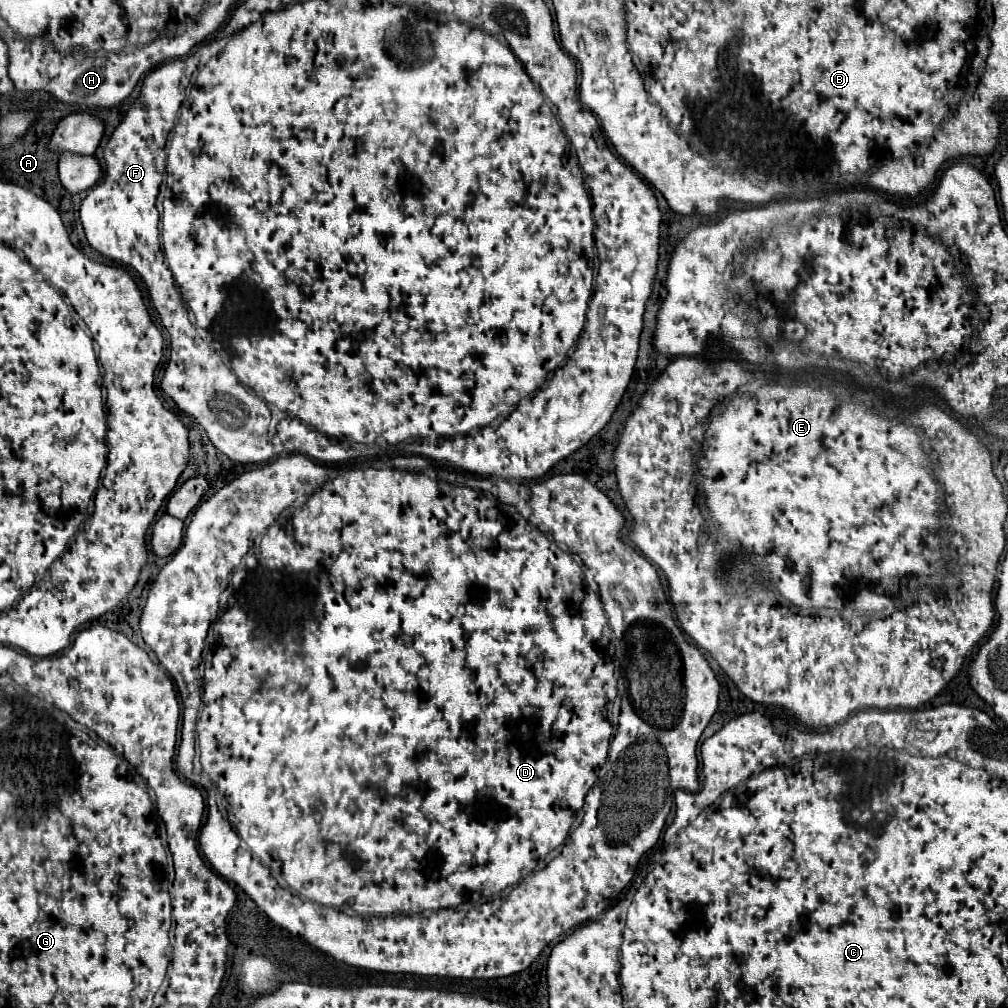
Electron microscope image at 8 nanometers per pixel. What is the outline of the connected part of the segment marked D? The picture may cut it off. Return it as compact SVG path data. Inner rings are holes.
M294 453L294 455L286 455L286 457L280 457L280 459L276 459L276 461L270 461L270 463L266 463L266 465L262 465L262 467L260 467L260 469L256 469L256 471L248 471L248 473L244 473L244 475L240 475L240 477L238 477L238 479L234 479L234 481L232 481L232 483L228 483L228 485L224 485L224 487L222 487L222 489L218 489L218 491L216 491L216 493L214 493L214 495L212 495L212 497L210 497L210 499L208 499L208 501L204 501L204 503L202 503L202 505L200 505L200 507L198 507L198 511L196 511L196 513L194 513L194 515L192 515L192 521L190 521L190 525L188 525L188 529L186 529L186 535L184 535L184 541L182 541L182 547L180 547L180 549L178 549L178 551L176 551L176 553L174 553L174 557L172 557L172 559L170 559L170 561L168 561L168 563L166 563L166 565L164 565L164 567L162 567L162 571L160 571L160 573L158 573L158 577L156 577L156 581L154 581L154 585L152 585L152 589L150 589L150 593L148 593L148 599L146 599L146 605L144 605L144 611L142 611L142 617L140 617L140 631L142 631L142 637L144 637L144 641L146 641L146 645L148 645L148 647L150 647L150 649L152 649L152 651L154 651L154 653L156 653L156 657L158 657L158 661L160 661L160 665L162 665L162 667L164 667L164 669L166 669L166 671L168 671L168 673L170 673L170 677L172 677L172 679L174 679L174 683L176 683L176 687L178 687L178 693L179 693L179 695L180 695L180 697L181 697L181 698L182 698L182 703L183 703L183 705L184 705L184 713L183 713L183 728L182 728L182 741L180 741L180 749L178 749L178 759L176 759L176 761L178 761L178 769L180 769L180 773L182 773L182 775L184 775L184 777L186 777L186 779L190 779L190 783L192 783L192 782L191 782L191 781L194 781L194 783L196 783L196 785L200 785L200 787L204 787L204 789L206 789L206 791L208 791L208 795L210 795L210 797L208 797L208 821L206 821L206 825L204 825L204 827L202 827L202 831L200 831L200 849L202 849L202 851L204 851L204 855L206 855L206 859L208 859L208 861L210 861L210 865L212 865L212 867L214 867L214 869L216 869L216 873L220 873L220 875L222 875L222 877L224 877L224 879L230 879L230 881L234 881L234 883L236 883L236 885L238 885L238 887L242 887L242 889L244 889L244 891L246 891L246 893L248 893L248 897L250 897L250 899L252 899L252 901L254 901L254 903L256 903L256 905L258 905L258 907L260 907L260 909L262 909L262 911L264 911L264 913L266 913L266 915L268 915L268 917L270 917L270 919L272 919L272 921L274 921L274 923L276 923L276 925L280 925L280 927L284 927L284 929L288 929L288 931L290 931L290 933L292 933L292 935L298 935L298 937L302 937L302 939L304 939L304 941L306 941L306 943L310 943L310 945L312 945L312 947L316 947L316 949L320 949L320 951L322 951L322 953L326 953L326 955L330 955L330 957L334 957L334 959L336 959L336 961L342 961L342 963L346 963L346 965L352 965L352 967L362 967L362 969L372 969L372 971L384 971L384 973L414 973L414 975L426 975L426 977L456 977L456 979L496 979L496 977L508 977L508 975L514 975L514 973L520 973L520 971L524 971L524 969L528 969L528 967L530 967L530 965L532 965L532 963L534 963L534 959L536 959L536 957L538 957L538 955L540 955L540 951L542 951L542 949L544 949L544 945L548 945L548 943L552 943L552 941L558 941L558 939L560 939L560 937L566 937L566 935L568 935L568 933L572 933L572 931L574 931L574 929L576 929L576 927L580 927L580 925L584 925L584 923L588 923L588 921L594 921L594 919L596 919L596 917L598 917L598 915L600 915L600 913L602 913L602 911L606 911L606 909L608 909L608 907L610 907L610 905L612 905L612 903L614 903L614 901L616 901L616 899L618 899L618 897L620 897L620 893L622 893L622 891L624 891L624 887L626 887L626 885L628 885L628 883L630 883L630 881L632 881L632 879L634 879L634 873L636 873L636 869L638 869L638 863L640 863L640 859L642 859L642 857L644 857L644 855L646 855L646 853L648 853L648 851L650 851L650 849L652 849L652 847L654 847L654 845L656 845L656 843L658 843L658 839L660 839L660 833L662 833L662 827L664 827L664 825L666 825L666 817L668 817L668 815L670 815L670 809L672 809L672 803L674 803L674 793L676 793L676 791L678 791L678 789L686 789L686 791L696 791L696 789L698 789L698 757L696 757L696 745L698 745L698 739L700 739L700 735L702 735L702 731L704 731L704 729L706 729L706 725L708 725L708 723L710 723L710 719L712 719L712 715L714 715L714 713L716 713L716 709L718 709L718 693L720 693L720 685L718 685L718 679L716 679L716 675L714 675L714 671L712 671L712 669L710 669L710 665L708 665L708 661L706 661L706 659L704 659L704 657L702 657L702 653L700 653L700 651L698 651L698 649L696 649L696 647L694 647L694 645L692 645L692 643L688 643L688 641L686 641L686 637L684 637L684 633L682 633L682 631L680 631L680 627L678 627L678 625L676 625L676 621L674 621L674 619L672 619L672 609L670 609L670 603L668 603L668 599L666 599L666 595L664 595L664 589L662 589L662 583L660 583L660 577L658 577L658 571L656 571L656 567L654 567L654 565L650 565L650 563L648 563L648 561L646 561L646 559L644 559L644 557L642 557L642 555L640 555L640 553L636 553L636 549L632 549L632 547L630 547L630 545L628 545L628 543L624 543L624 541L622 541L622 539L620 539L620 533L622 533L622 529L624 529L624 525L626 525L626 519L624 519L624 515L622 515L622 513L620 513L620 511L618 511L618 509L616 509L616 505L614 505L614 503L612 503L612 501L610 501L610 499L608 499L608 497L606 497L606 495L604 495L604 493L602 493L602 491L600 491L600 489L596 489L596 487L594 487L594 485L592 485L592 483L590 483L590 481L588 481L588 479L584 479L584 477L582 477L582 475L578 475L578 473L570 473L570 475L564 475L564 473L562 473L562 475L554 475L554 477L550 477L550 479L544 479L544 481L532 481L532 483L512 483L512 481L506 481L506 479L484 479L484 477L476 477L476 479L474 479L474 487L480 487L480 489L482 489L482 491L486 491L486 493L490 493L490 495L494 495L494 499L490 499L490 495L486 495L486 493L478 493L478 491L474 491L474 489L470 489L470 487L464 487L464 485L452 485L452 483L446 483L446 481L443 481L443 480L441 480L441 479L439 479L439 478L438 478L438 477L437 477L437 475L436 475L436 477L434 477L434 475L426 475L426 473L422 473L422 471L408 471L408 469L400 469L400 467L398 467L398 465L396 465L396 463L391 463L391 468L395 468L395 469L376 469L376 468L375 468L375 469L372 469L372 467L368 467L368 469L350 469L350 471L346 471L346 473L342 473L342 475L338 475L338 477L334 477L334 479L330 479L330 475L328 475L328 467L327 467L327 466L326 466L326 465L324 465L324 464L323 464L323 465L322 465L322 464L319 464L319 463L316 463L316 461L312 461L312 459L310 459L310 457L306 457L306 455L300 455L300 453ZM542 533L550 533L550 535L552 535L552 537L554 537L554 541L564 541L564 543L566 543L566 545L568 545L568 549L570 549L570 553L576 553L576 555L580 555L580 559L582 559L582 561L584 561L584 565L586 565L586 567L588 567L588 569L592 569L592 571L594 571L594 573L596 573L596 575L594 575L594 581L596 581L596 583L598 583L598 593L600 593L600 597L599 597L599 596L598 596L598 594L597 594L597 593L595 593L595 592L594 592L594 591L590 591L590 587L588 587L588 585L586 585L586 579L584 579L584 573L582 573L582 569L580 569L580 565L578 565L578 563L576 563L576 561L574 561L574 559L572 559L572 557L570 557L570 555L568 555L568 553L566 553L566 551L562 551L562 549L560 549L560 547L558 547L558 545L556 545L556 543L554 543L554 541L550 541L550 539L546 539L546 535L542 535ZM224 589L226 589L226 593L224 593L224 595L222 595L222 603L220 603L220 613L218 613L218 597L220 597L220 593L222 593L222 591L224 591ZM280 605L282 605L282 607L286 607L286 615L278 615L278 607L280 607ZM625 637L626 637L626 639L632 639L632 641L628 641L628 657L626 657L626 659L624 659L624 660L626 660L626 661L628 661L628 665L626 665L626 669L624 669L624 681L620 681L620 685L618 685L618 689L617 689L617 681L616 681L616 680L617 680L617 678L616 678L616 677L615 677L615 668L614 668L614 664L613 664L613 660L615 660L615 659L614 659L614 656L615 656L615 652L616 652L616 651L619 651L619 652L626 652L626 651L627 651L627 650L624 650L624 648L623 648L623 647L624 647L624 645L625 645L625 642L626 642L626 641L625 641ZM205 652L206 652L206 655L205 655L205 659L204 659L204 674L201 674L201 675L200 675L200 672L199 672L199 667L200 667L200 663L202 663L202 659L203 659L203 657L204 657L204 653L205 653ZM618 691L620 691L620 695L622 695L622 711L620 711L620 725L618 725L618 731L616 731L616 735L614 735L614 741L612 741L612 743L610 743L610 737L612 737L612 723L610 723L610 717L612 717L612 705L614 705L614 699L616 699L616 697L617 697L617 695L618 695ZM584 797L586 797L586 807L584 807L584 819L582 819L582 823L580 823L580 827L578 827L578 829L574 829L574 831L572 831L572 833L570 833L570 837L568 837L568 841L566 841L566 845L564 845L564 847L562 847L562 853L560 853L560 855L558 855L558 857L556 857L556 859L552 859L552 861L550 861L550 863L548 863L548 865L546 865L546 867L544 867L544 869L542 869L542 871L538 871L538 873L530 873L530 871L534 871L534 867L536 867L536 865L538 865L538 861L540 861L540 859L544 859L544 857L546 857L546 855L548 855L548 853L550 853L550 851L554 851L554 849L556 849L556 847L558 847L558 845L560 845L560 843L562 843L562 841L564 841L564 839L566 839L566 835L568 835L568 831L570 831L570 827L572 827L572 823L574 823L574 817L576 817L576 813L578 813L578 811L580 811L580 809L582 809L582 805L584 805Z

